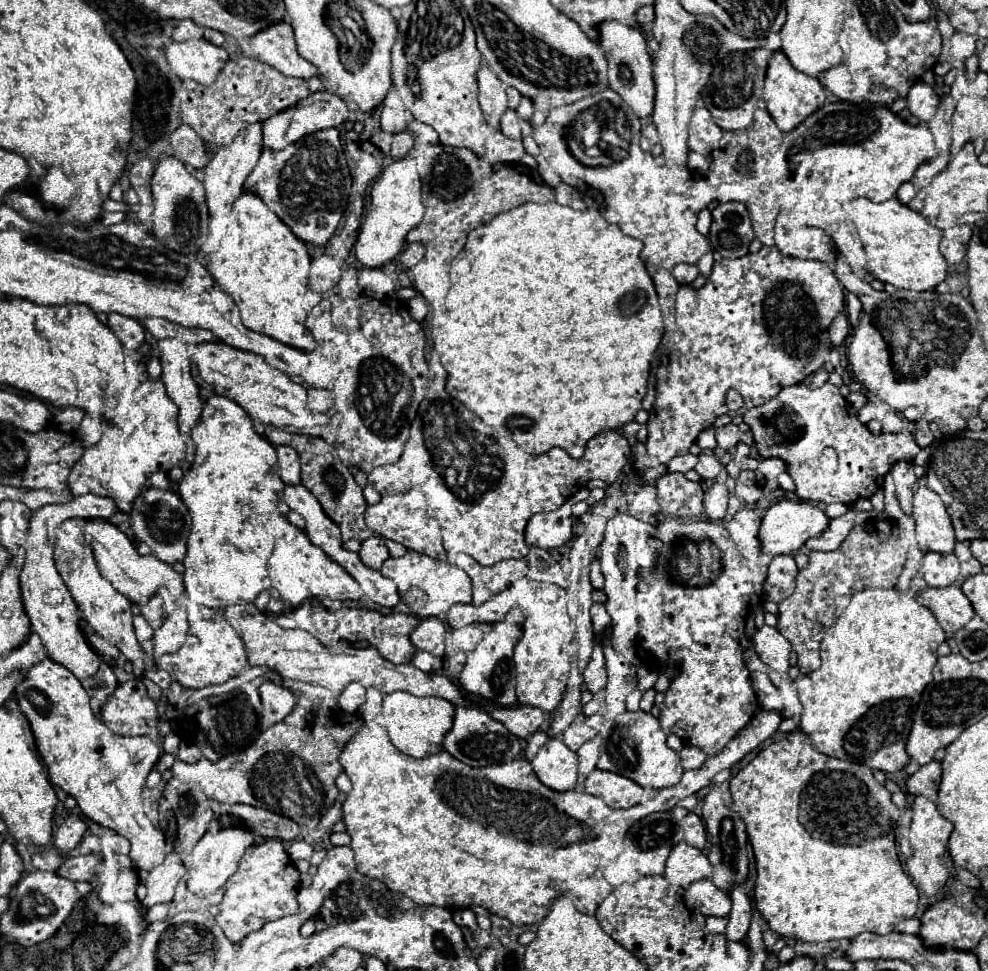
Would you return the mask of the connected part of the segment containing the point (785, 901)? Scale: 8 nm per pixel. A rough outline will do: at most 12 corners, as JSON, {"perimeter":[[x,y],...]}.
{"perimeter":[[805,732],[733,780],[757,910],[805,942],[887,934],[919,888],[901,810]]}

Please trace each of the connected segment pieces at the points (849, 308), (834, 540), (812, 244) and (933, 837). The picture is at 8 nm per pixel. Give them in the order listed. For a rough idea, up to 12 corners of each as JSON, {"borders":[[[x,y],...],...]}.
{"borders":[[[853,293],[846,297],[846,308],[852,328],[858,325],[862,304]],[[829,520],[827,530],[807,540],[811,550],[835,550],[849,534],[851,522]],[[781,212],[775,246],[793,258],[833,262],[829,236]],[[917,794],[907,840],[919,858],[945,852],[953,824]]]}

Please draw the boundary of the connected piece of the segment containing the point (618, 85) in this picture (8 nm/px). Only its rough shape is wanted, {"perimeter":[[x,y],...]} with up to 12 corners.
{"perimeter":[[621,22],[597,26],[609,88],[637,116],[653,104],[645,38]]}

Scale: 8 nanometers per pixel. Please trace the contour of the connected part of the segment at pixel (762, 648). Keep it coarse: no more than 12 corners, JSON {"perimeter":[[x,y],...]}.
{"perimeter":[[777,628],[755,632],[755,652],[779,674],[787,672],[791,644]]}

